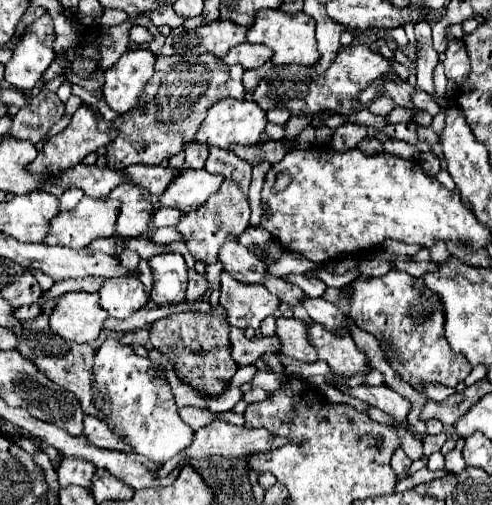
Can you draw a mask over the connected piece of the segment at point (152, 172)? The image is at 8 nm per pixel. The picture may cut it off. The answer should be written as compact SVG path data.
M126 166L122 170L122 174L126 178L130 178L130 182L146 188L152 196L160 196L162 190L166 190L166 186L174 180L174 176L178 174L178 170L174 168L162 168L162 166Z

